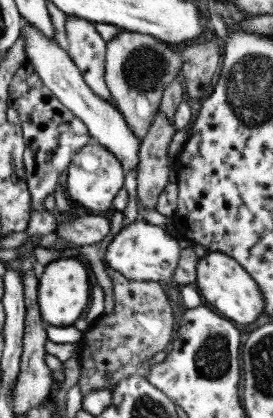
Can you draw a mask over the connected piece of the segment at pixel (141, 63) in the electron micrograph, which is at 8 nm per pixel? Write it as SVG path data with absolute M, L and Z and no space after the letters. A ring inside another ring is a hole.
M123 31L106 45L105 84L111 92L114 106L123 114L127 125L142 141L160 109L163 95L175 80L181 79L182 58L165 43L153 36Z

